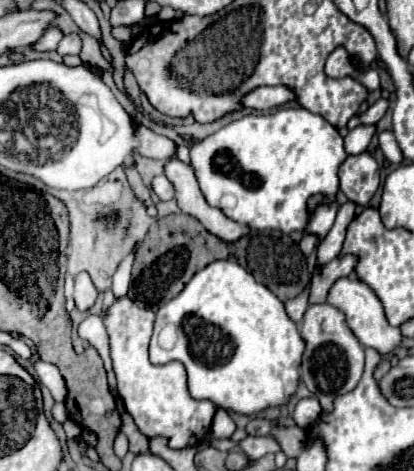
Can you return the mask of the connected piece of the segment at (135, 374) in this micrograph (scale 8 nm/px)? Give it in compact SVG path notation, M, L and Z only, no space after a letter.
M129 296L115 298L113 304L101 314L109 334L109 350L113 370L117 376L117 392L125 402L127 412L133 416L139 430L147 436L169 438L171 448L199 446L211 426L217 406L209 400L195 400L187 388L187 374L181 362L167 366L153 366L149 362L149 340L153 334L155 314L147 308L139 308Z

